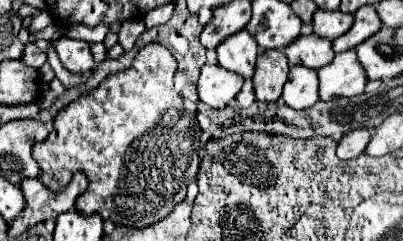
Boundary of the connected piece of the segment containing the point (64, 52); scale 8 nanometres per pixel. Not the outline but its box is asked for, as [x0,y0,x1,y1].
[53,36,95,74]

